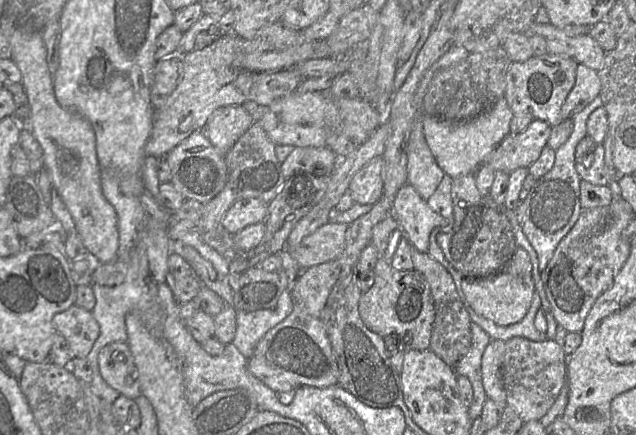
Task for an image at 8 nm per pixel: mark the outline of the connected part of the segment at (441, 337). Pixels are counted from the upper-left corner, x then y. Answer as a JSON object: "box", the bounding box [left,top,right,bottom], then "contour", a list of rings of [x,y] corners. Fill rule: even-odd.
{"box":[411,248,471,367],"contour":[[[411,248],[414,270],[421,273],[430,287],[434,305],[434,321],[430,336],[429,349],[441,358],[448,366],[453,367],[471,347],[471,319],[459,299],[451,275],[445,268],[427,253]]]}

